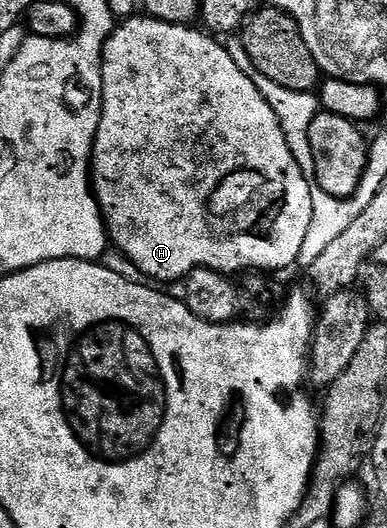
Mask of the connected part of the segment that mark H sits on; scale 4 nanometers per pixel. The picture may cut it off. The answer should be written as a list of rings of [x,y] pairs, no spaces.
[[[129,17],[114,26],[109,40],[101,50],[101,120],[95,129],[97,136],[93,139],[93,153],[91,149],[93,196],[105,218],[105,230],[109,232],[110,244],[114,248],[117,246],[146,275],[146,280],[158,284],[184,280],[197,267],[206,267],[218,271],[220,275],[233,277],[238,273],[252,271],[274,273],[273,271],[281,271],[284,267],[294,266],[299,257],[299,249],[303,249],[303,241],[307,238],[307,229],[311,229],[313,216],[311,189],[314,184],[310,176],[299,169],[299,161],[295,161],[295,153],[291,153],[291,145],[287,145],[287,137],[275,109],[266,101],[263,93],[259,93],[248,70],[244,66],[241,68],[233,60],[232,53],[221,44],[224,42],[218,41],[204,30],[196,31],[195,28],[193,25],[164,23],[148,17]]]

